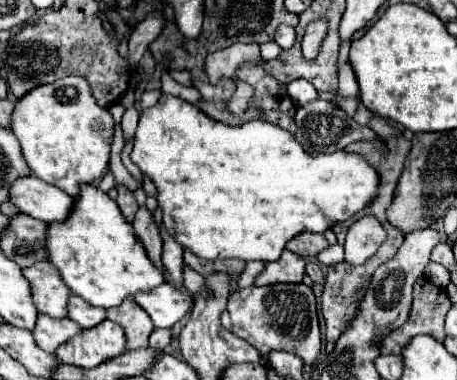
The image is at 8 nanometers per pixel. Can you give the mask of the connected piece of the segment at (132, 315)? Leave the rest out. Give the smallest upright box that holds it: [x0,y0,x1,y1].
[108,298,154,350]

